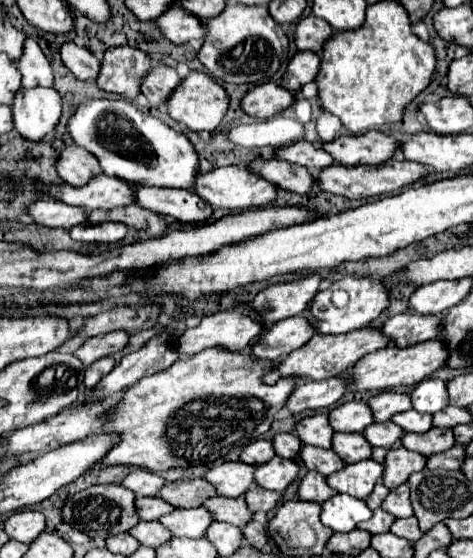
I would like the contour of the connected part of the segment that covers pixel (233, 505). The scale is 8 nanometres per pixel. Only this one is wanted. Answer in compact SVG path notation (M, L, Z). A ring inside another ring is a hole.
M214 495L212 499L206 499L202 507L212 513L214 521L226 521L236 527L244 527L252 519L252 513L248 511L244 497L228 499L222 495Z

